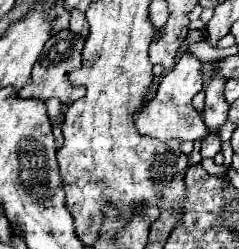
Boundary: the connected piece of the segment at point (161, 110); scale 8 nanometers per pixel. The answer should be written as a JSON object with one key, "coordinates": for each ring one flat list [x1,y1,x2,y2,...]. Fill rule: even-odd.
{"coordinates":[[184,53,176,67,166,73,158,85,156,95,142,105,136,115,134,115,134,123,140,129,142,135,150,135,156,139,182,139,182,141,196,141,196,139,204,139,204,135,208,133,202,117,198,117,194,105,192,105,192,97,202,89,202,75,200,75,200,61,194,59,190,53]]}

